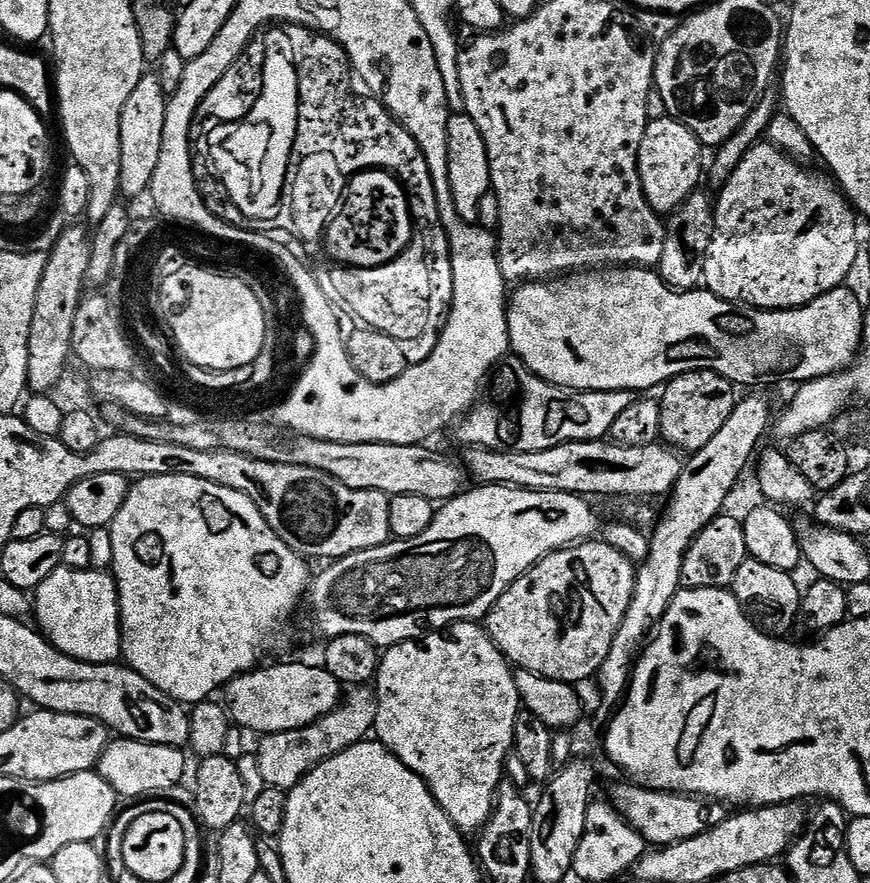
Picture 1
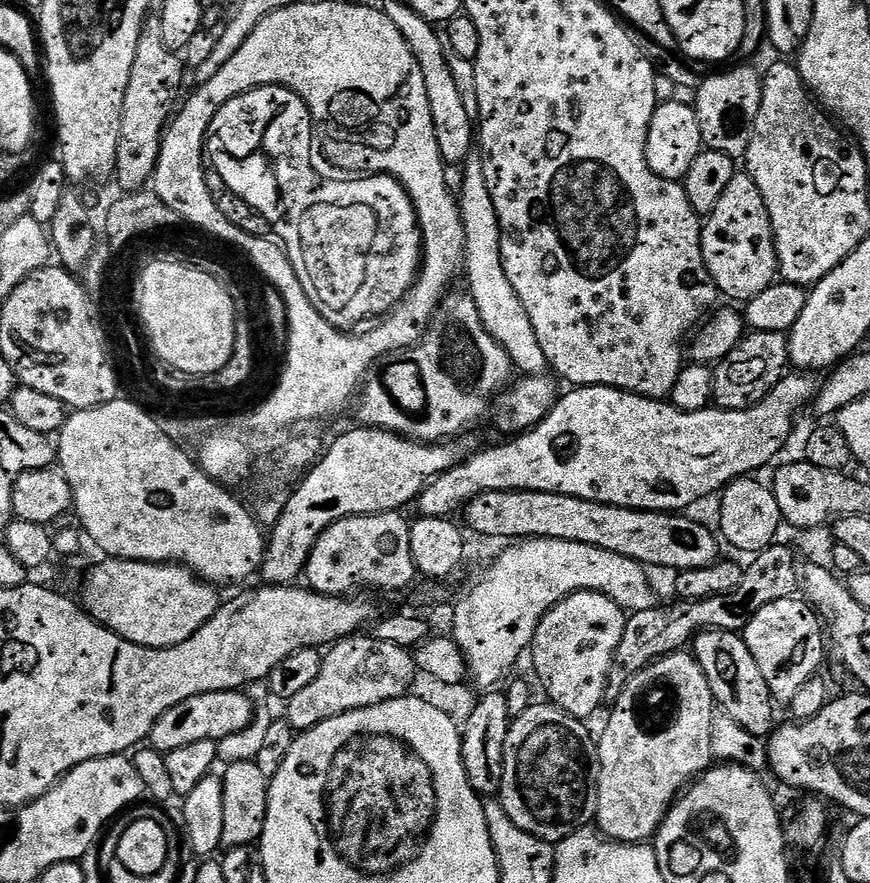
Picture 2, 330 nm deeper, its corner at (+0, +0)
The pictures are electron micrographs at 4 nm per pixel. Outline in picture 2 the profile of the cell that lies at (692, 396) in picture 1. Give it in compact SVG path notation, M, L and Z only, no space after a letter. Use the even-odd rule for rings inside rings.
M749 331L730 354L715 365L712 373L712 399L715 407L742 410L766 399L789 371L788 338L783 332Z

